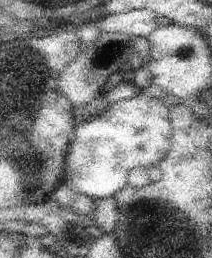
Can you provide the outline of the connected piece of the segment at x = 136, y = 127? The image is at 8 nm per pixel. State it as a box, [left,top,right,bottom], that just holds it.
[63,89,173,199]

